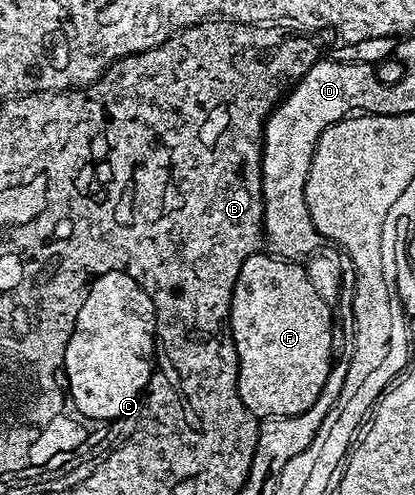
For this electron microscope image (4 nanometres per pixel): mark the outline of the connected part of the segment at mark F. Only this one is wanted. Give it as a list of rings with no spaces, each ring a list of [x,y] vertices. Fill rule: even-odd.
[[[263,251],[251,253],[248,258],[242,260],[239,277],[233,283],[232,305],[228,308],[229,332],[233,336],[233,344],[236,347],[238,372],[237,388],[239,389],[241,403],[247,405],[247,409],[257,418],[277,418],[279,416],[295,416],[309,409],[318,400],[319,393],[326,384],[326,379],[333,370],[331,353],[333,351],[333,331],[335,335],[335,317],[332,306],[328,305],[316,292],[310,283],[304,266],[295,261],[280,259]]]

